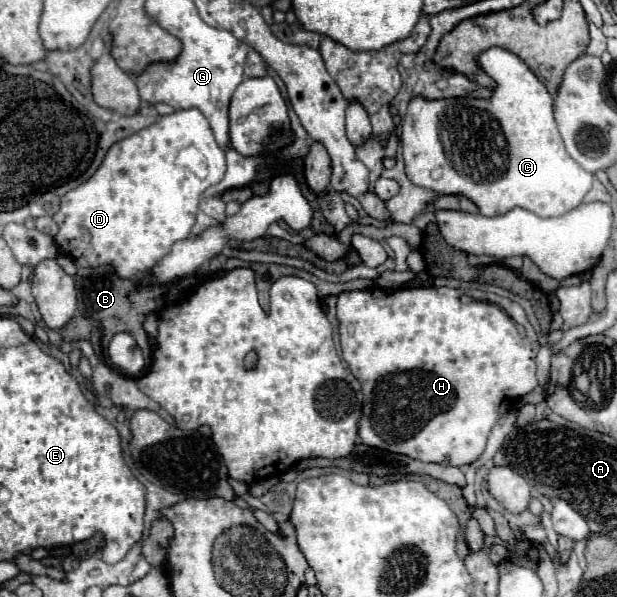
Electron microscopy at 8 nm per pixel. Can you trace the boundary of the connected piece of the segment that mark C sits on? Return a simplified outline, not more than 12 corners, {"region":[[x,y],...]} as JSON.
{"region":[[507,49],[491,99],[409,103],[407,177],[487,217],[559,217],[593,175]]}

